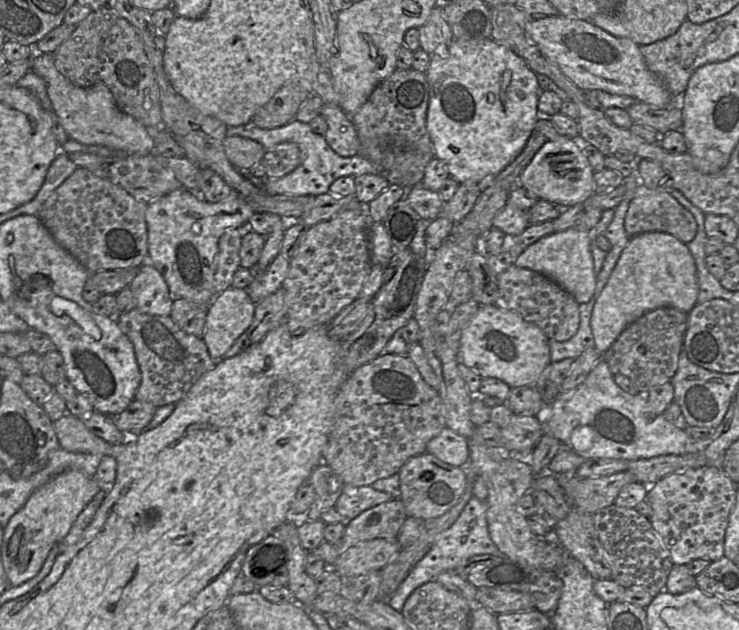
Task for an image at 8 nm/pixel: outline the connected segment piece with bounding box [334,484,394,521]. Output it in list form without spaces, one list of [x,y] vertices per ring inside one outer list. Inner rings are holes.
[[[344,484],[342,493],[334,508],[346,521],[351,521],[362,512],[386,503],[391,499],[394,498],[390,494],[377,491],[372,486],[355,487]]]

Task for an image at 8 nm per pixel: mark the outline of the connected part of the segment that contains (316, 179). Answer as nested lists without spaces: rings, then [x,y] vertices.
[[[296,119],[274,129],[262,129],[250,121],[248,124],[242,126],[227,127],[226,136],[250,138],[262,144],[266,151],[273,149],[282,142],[293,142],[298,145],[301,157],[299,166],[283,177],[271,178],[265,175],[260,179],[268,195],[317,196],[329,193],[331,184],[340,177],[356,177],[362,174],[380,174],[380,171],[362,154],[356,154],[352,157],[342,157],[338,155],[329,146],[324,136],[312,131],[309,123],[303,123]]]

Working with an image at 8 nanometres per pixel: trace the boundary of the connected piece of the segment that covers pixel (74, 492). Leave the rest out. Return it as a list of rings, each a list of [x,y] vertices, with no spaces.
[[[66,469],[37,488],[4,528],[2,562],[9,582],[19,585],[40,570],[52,546],[70,530],[79,513],[100,490],[95,476]]]

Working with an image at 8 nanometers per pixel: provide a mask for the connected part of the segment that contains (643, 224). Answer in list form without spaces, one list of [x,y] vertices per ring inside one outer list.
[[[640,182],[626,212],[624,228],[630,238],[641,233],[658,231],[671,234],[686,244],[694,238],[697,224],[692,213],[668,191],[651,189]]]

